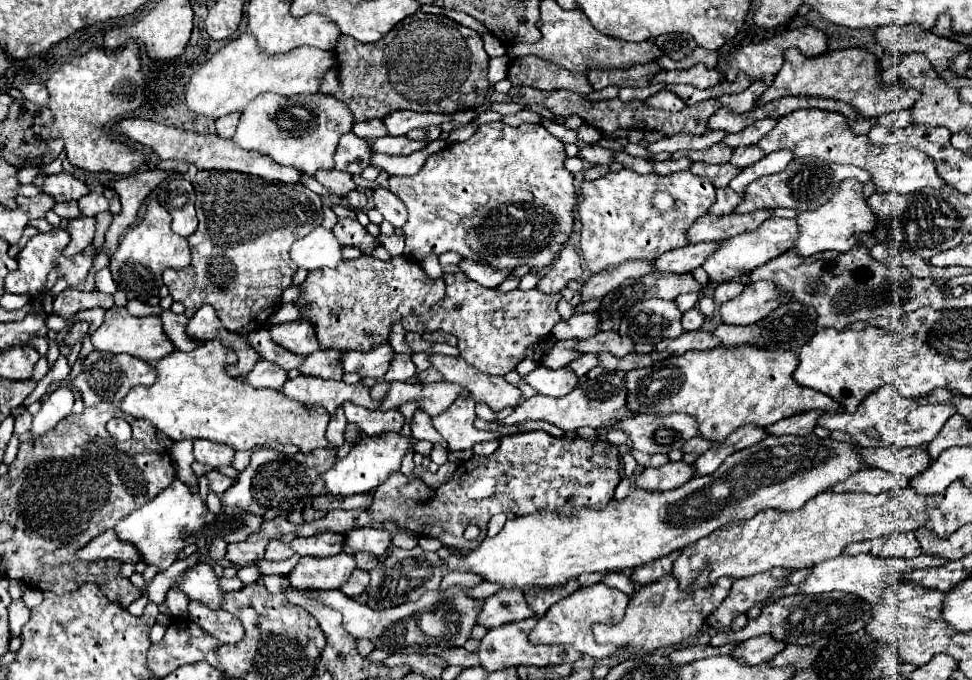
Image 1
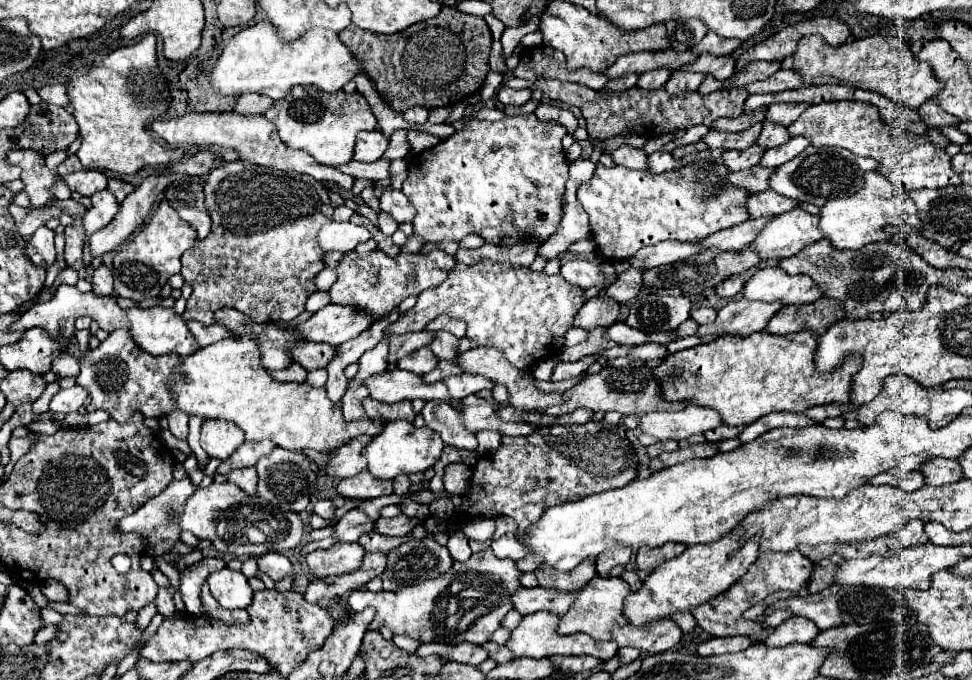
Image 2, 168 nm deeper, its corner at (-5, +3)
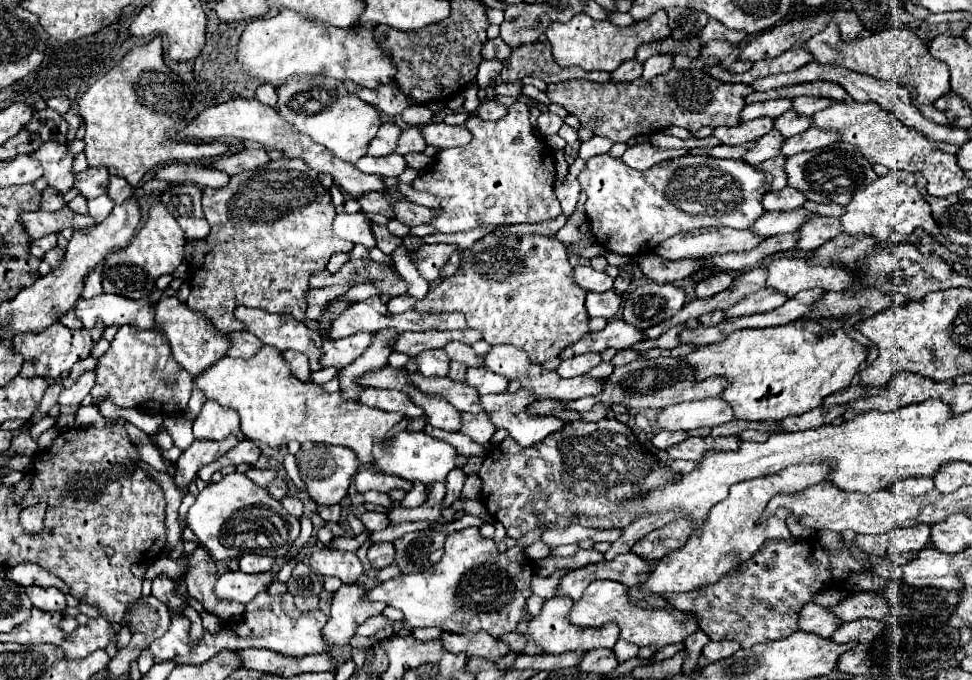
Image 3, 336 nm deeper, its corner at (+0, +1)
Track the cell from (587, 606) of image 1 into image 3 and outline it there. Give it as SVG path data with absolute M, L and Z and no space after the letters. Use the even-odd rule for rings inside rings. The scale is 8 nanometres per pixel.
M613 580L591 582L585 594L581 596L581 600L573 604L569 612L569 622L581 628L603 628L605 624L613 622L619 626L623 640L633 642L637 646L657 646L657 648L667 646L667 644L679 644L697 630L695 614L681 612L681 610L665 612L665 610L637 608L627 598L627 586L621 582L613 582Z

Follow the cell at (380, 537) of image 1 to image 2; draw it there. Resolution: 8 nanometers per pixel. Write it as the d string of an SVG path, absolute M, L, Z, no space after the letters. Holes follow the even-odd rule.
M398 514L394 518L378 518L376 520L376 532L384 536L404 536L414 528L412 518Z

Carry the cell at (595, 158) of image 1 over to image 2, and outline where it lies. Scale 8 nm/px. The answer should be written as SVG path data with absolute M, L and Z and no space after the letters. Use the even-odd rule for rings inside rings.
M620 146L614 152L608 152L616 164L632 168L632 170L646 170L648 168L648 156L644 150L640 148L632 148L632 146Z

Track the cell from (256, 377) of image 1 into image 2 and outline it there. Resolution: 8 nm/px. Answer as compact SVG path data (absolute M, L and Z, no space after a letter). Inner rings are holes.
M292 362L290 366L272 372L272 376L274 376L276 380L280 380L280 382L306 382L308 370L302 368L300 364L294 364L294 362Z

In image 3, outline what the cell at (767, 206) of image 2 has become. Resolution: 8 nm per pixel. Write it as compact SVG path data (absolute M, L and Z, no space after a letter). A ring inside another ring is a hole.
M783 188L773 194L763 196L763 208L765 210L797 210L805 204L805 196L799 190Z

